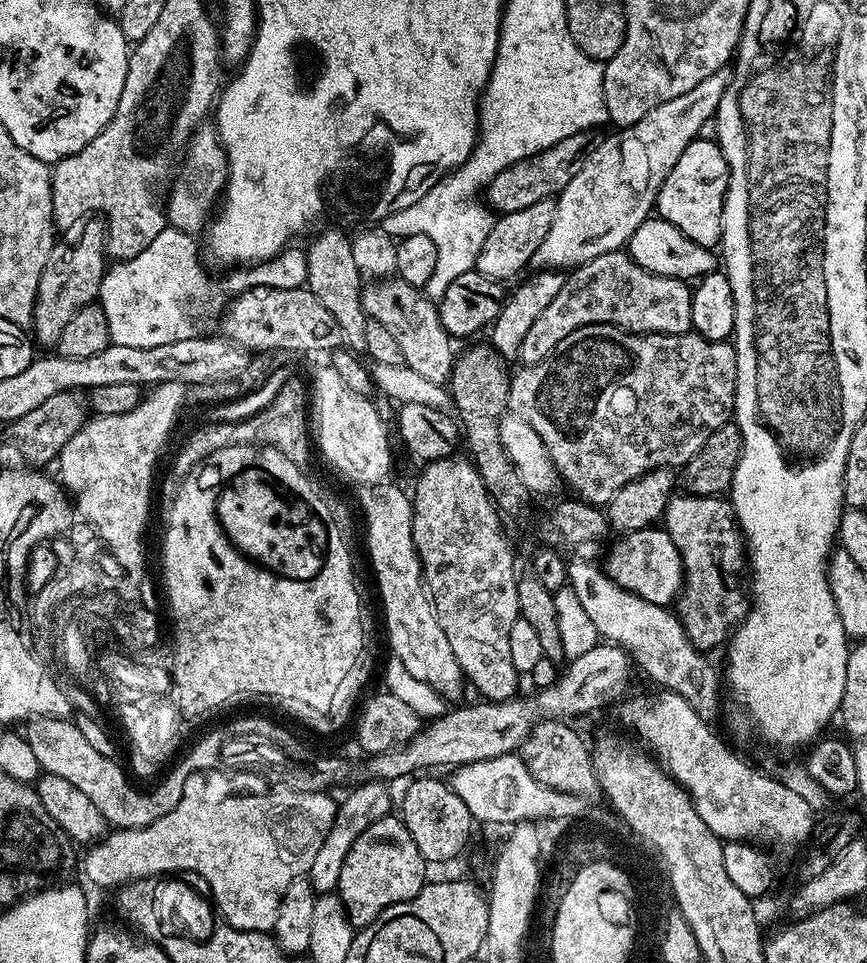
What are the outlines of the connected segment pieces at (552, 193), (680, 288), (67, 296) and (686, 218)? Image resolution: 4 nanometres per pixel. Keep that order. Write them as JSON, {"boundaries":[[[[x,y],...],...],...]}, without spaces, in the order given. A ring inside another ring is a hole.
{"boundaries":[[[[595,131],[570,132],[564,135],[562,142],[550,144],[546,150],[542,150],[533,156],[527,156],[524,160],[514,162],[502,170],[489,183],[486,189],[486,203],[489,208],[503,214],[524,210],[528,206],[543,200],[551,200],[559,196],[570,180],[578,174],[586,163],[586,158],[596,148],[598,136]]],[[[621,250],[604,254],[590,263],[573,269],[566,277],[562,290],[554,301],[550,302],[542,316],[530,326],[530,331],[520,347],[520,358],[523,363],[536,363],[551,355],[556,342],[560,341],[574,329],[588,324],[612,324],[624,331],[644,335],[662,333],[680,336],[691,331],[693,320],[693,300],[691,287],[679,277],[654,275],[634,262],[627,251]]],[[[88,218],[71,229],[68,241],[57,242],[40,275],[31,331],[37,345],[56,346],[66,324],[87,304],[99,297],[100,283],[106,271],[106,225],[103,219]]],[[[697,138],[682,150],[682,158],[674,165],[674,170],[662,182],[656,199],[655,211],[659,219],[670,222],[686,234],[698,246],[715,249],[721,243],[722,210],[728,189],[728,163],[715,139]]]]}

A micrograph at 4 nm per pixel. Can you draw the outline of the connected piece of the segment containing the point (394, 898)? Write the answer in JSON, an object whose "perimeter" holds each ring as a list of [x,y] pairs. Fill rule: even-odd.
{"perimeter":[[[396,814],[374,822],[374,826],[355,833],[351,840],[334,891],[342,898],[353,929],[359,930],[374,922],[382,910],[406,902],[424,889],[426,861],[418,850],[418,842],[410,838],[410,830],[406,830],[403,819]]]}

